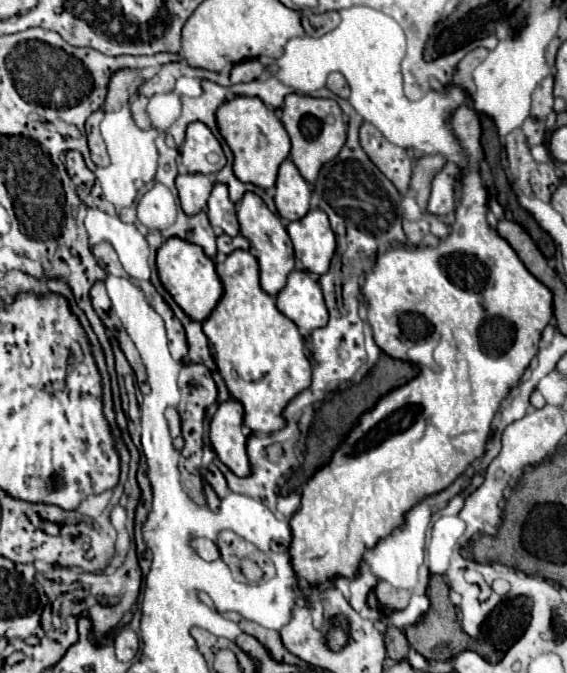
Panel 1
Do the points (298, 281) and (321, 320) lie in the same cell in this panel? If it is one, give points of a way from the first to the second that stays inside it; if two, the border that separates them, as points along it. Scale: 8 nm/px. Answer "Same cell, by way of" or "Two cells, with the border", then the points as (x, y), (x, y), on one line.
Same cell, by way of (300, 288)

